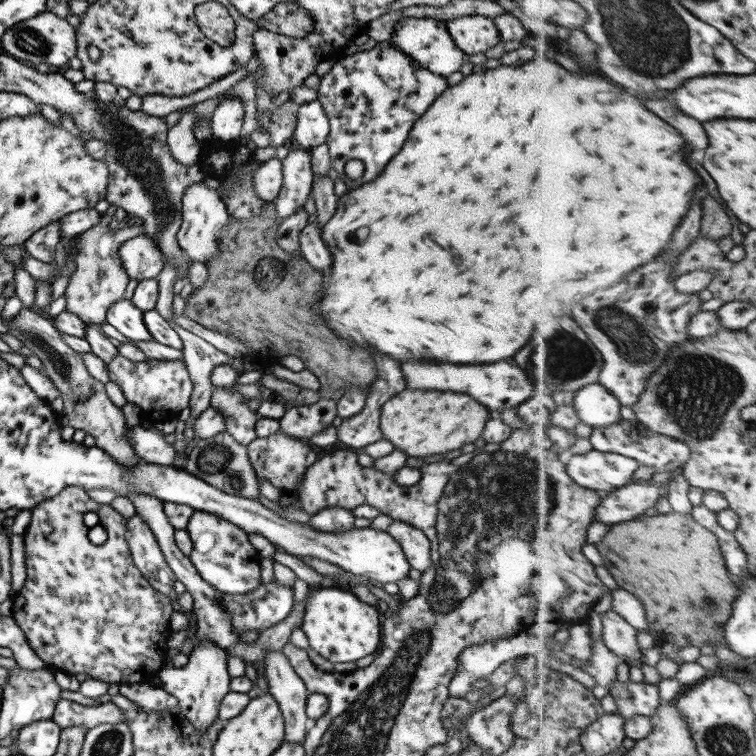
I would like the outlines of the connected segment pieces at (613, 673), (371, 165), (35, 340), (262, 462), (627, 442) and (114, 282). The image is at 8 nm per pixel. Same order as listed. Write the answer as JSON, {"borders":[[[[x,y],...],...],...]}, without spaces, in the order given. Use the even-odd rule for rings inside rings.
{"borders":[[[[603,639],[595,641],[593,647],[591,661],[583,668],[583,671],[595,679],[596,685],[606,686],[612,691],[612,685],[617,681],[617,666],[624,664],[624,659],[617,656]]],[[[381,40],[369,50],[338,57],[329,72],[319,79],[316,99],[328,118],[328,133],[324,143],[328,148],[331,168],[337,172],[337,177],[343,181],[347,191],[374,180],[377,173],[381,172],[385,164],[403,146],[413,123],[447,87],[445,77],[421,67],[417,61],[399,51],[389,40]],[[349,160],[363,162],[363,172],[357,180],[350,180],[343,173],[345,162]]],[[[21,307],[17,318],[3,323],[7,328],[7,333],[15,336],[21,342],[23,351],[27,352],[30,357],[41,361],[44,374],[59,390],[63,404],[63,423],[93,436],[95,446],[103,450],[123,469],[133,469],[136,465],[139,465],[142,461],[135,449],[131,447],[127,435],[125,435],[128,426],[125,425],[125,418],[121,409],[109,401],[103,390],[103,384],[89,375],[85,365],[83,365],[81,355],[61,341],[59,332],[45,318],[41,318],[39,314],[35,314],[25,307]]],[[[281,432],[265,438],[255,437],[246,446],[246,454],[256,477],[269,479],[279,489],[279,494],[283,495],[291,495],[291,493],[298,495],[295,485],[299,483],[305,469],[317,460],[317,454],[309,447],[307,442],[288,437]]],[[[622,420],[621,423],[613,424],[609,427],[599,427],[592,429],[589,438],[595,450],[601,452],[615,452],[635,458],[640,465],[653,467],[655,472],[670,472],[672,473],[677,468],[680,470],[686,465],[686,462],[691,459],[691,448],[688,444],[661,433],[653,432],[649,427],[639,423],[637,420],[626,421]]],[[[99,222],[93,228],[77,235],[64,236],[60,242],[64,246],[73,244],[73,252],[66,252],[73,261],[73,272],[69,276],[67,287],[63,292],[65,311],[77,316],[85,324],[99,325],[105,321],[107,308],[123,298],[128,283],[127,273],[121,267],[118,249],[125,240],[141,235],[145,231],[144,224],[130,224],[123,228],[109,230],[108,225]]]]}

